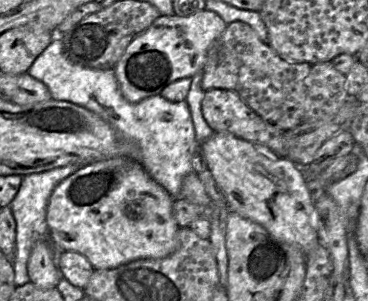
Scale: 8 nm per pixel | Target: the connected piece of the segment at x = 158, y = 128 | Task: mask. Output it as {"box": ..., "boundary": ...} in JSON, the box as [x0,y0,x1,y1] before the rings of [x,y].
{"box":[27,35,199,198],"boundary":[[[61,35],[56,36],[36,58],[27,73],[41,81],[53,99],[68,101],[96,113],[124,139],[136,144],[140,162],[172,197],[181,198],[183,178],[193,172],[192,155],[199,150],[188,103],[170,102],[160,95],[138,103],[128,102],[121,94],[114,69],[91,69],[71,62],[64,54]]]}

